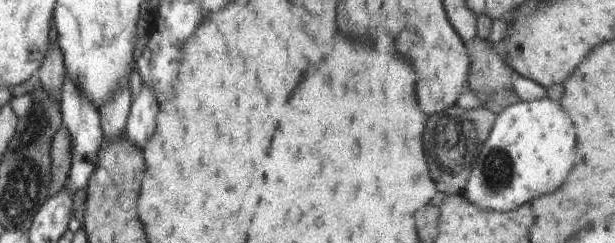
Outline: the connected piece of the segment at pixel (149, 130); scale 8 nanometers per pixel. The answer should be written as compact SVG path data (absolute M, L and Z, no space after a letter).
M143 84L139 96L131 103L124 132L124 137L141 150L155 132L157 110L159 106L153 88L149 88L149 84Z

